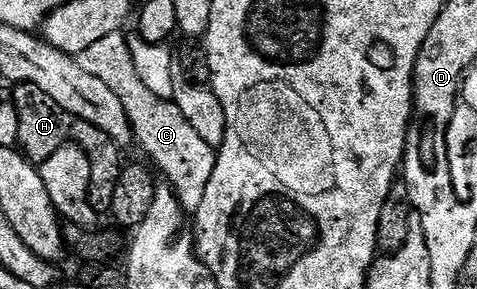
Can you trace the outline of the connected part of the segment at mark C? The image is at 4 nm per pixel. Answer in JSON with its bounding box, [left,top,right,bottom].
[76,31,217,214]

